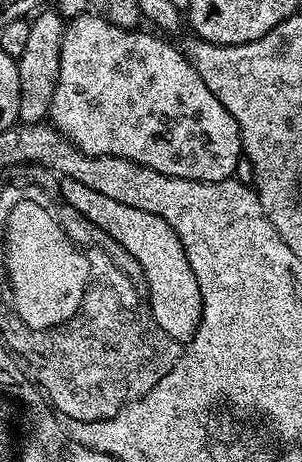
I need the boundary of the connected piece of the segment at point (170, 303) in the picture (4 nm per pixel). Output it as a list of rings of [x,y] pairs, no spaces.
[[[64,177],[60,181],[60,190],[66,203],[93,222],[102,232],[121,243],[130,256],[139,262],[146,276],[147,301],[159,328],[179,343],[190,343],[200,324],[203,303],[200,287],[197,286],[192,267],[185,257],[184,247],[173,228],[160,215],[128,206],[115,198],[108,198],[76,179]]]

